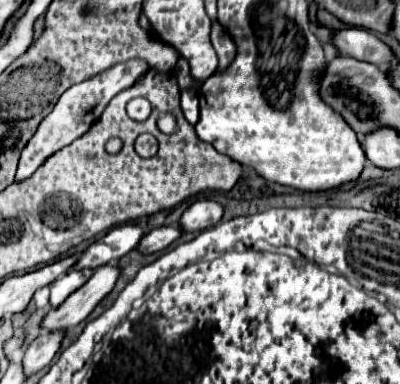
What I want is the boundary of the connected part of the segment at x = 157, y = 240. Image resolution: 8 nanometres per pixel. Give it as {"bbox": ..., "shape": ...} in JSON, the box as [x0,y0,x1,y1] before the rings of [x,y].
{"bbox":[139,225,183,253],"shape":[[[169,225],[169,227],[159,227],[151,229],[139,243],[139,251],[143,253],[157,253],[167,249],[171,243],[175,243],[183,235],[183,229],[179,225]]]}

